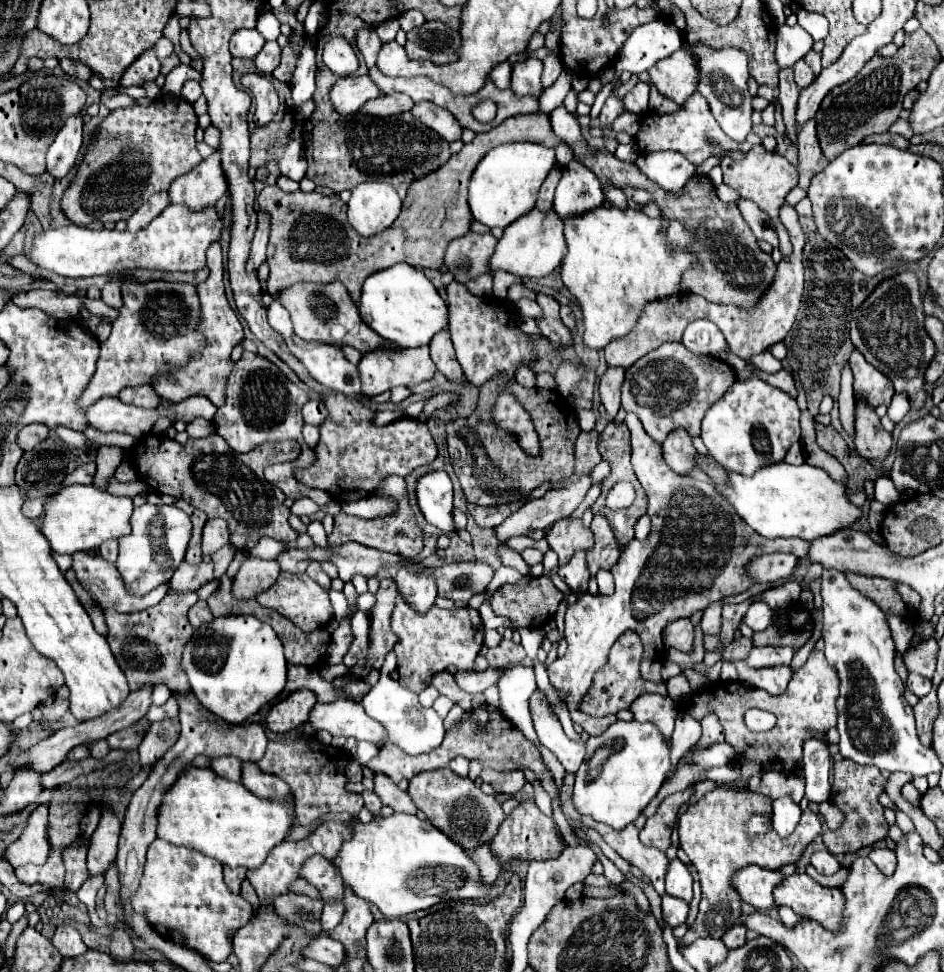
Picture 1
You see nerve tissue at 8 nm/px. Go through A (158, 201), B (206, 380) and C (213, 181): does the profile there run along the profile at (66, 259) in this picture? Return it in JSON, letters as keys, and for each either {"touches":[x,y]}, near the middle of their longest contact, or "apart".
{"A":{"touches":[147,224]},"B":{"touches":[208,249]},"C":{"touches":[189,208]}}

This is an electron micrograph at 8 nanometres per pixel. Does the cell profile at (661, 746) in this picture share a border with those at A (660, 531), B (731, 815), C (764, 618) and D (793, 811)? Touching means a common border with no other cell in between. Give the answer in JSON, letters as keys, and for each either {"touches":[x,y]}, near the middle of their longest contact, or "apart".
{"A":{"touches":[602,731]},"B":"apart","C":"apart","D":"apart"}

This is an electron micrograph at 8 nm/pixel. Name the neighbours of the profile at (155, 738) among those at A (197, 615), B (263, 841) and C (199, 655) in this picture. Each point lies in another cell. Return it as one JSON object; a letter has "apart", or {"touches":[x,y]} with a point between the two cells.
{"A":"apart","B":"apart","C":"apart"}

